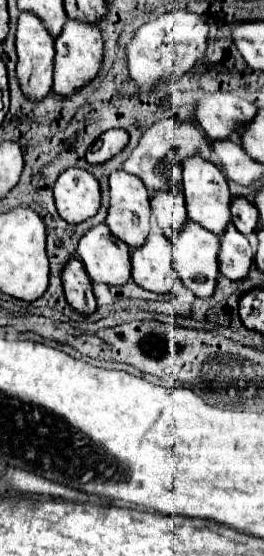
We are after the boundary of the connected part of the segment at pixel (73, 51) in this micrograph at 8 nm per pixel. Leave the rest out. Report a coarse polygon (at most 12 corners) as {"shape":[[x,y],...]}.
{"shape":[[68,20],[56,38],[54,86],[66,98],[98,76],[96,24]]}

